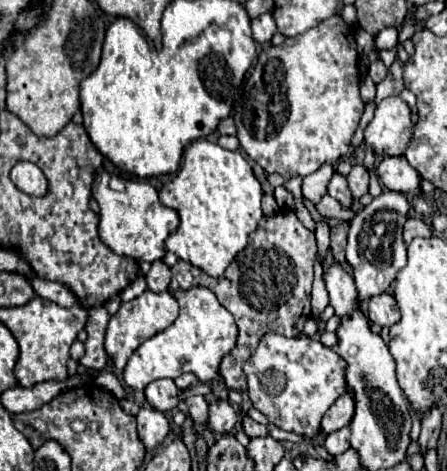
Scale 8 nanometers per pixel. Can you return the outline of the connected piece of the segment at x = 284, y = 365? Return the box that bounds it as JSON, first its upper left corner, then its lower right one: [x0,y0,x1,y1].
[243,332,347,440]

